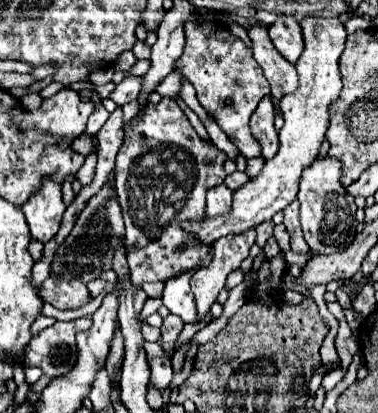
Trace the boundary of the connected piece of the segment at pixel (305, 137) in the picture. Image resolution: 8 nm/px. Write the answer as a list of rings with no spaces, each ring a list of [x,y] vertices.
[[[308,17],[300,21],[304,31],[304,53],[296,63],[298,71],[298,89],[284,95],[280,99],[280,111],[284,117],[284,125],[280,129],[280,149],[278,153],[268,159],[262,171],[244,183],[232,195],[232,209],[220,217],[204,217],[204,221],[184,221],[184,231],[202,245],[212,245],[216,239],[224,235],[242,233],[250,227],[256,227],[278,211],[282,211],[288,203],[292,203],[298,195],[298,183],[302,169],[308,167],[320,151],[322,139],[328,129],[328,107],[332,101],[338,99],[342,81],[338,71],[338,57],[344,51],[346,43],[346,29],[340,19],[318,19]]]

